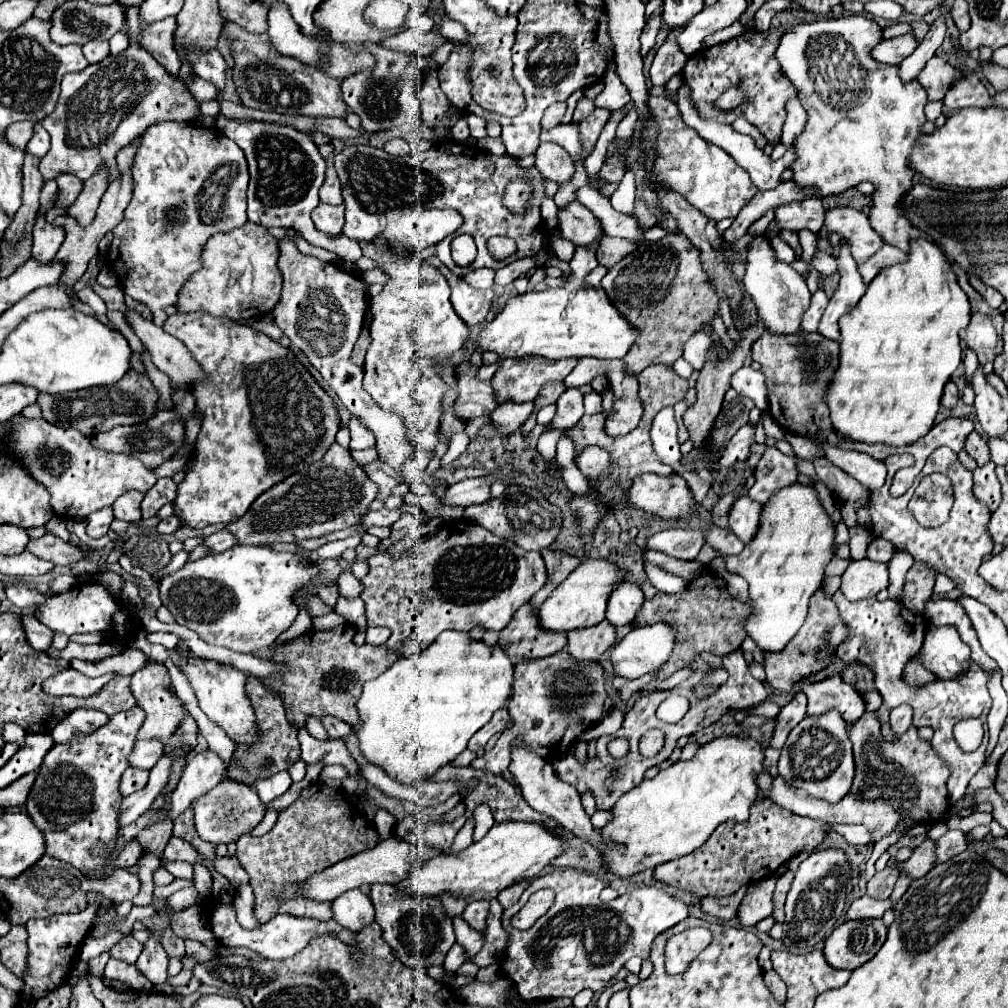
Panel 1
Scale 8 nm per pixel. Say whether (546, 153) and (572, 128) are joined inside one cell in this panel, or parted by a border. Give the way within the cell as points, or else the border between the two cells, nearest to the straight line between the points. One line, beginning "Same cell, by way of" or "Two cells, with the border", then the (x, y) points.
Two cells, with the border (541, 142), (549, 141), (561, 145), (571, 155), (572, 161), (574, 162), (575, 166)

